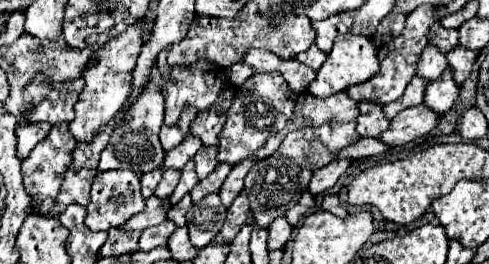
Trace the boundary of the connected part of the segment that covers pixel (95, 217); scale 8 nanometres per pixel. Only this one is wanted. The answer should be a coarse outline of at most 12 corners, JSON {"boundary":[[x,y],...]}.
{"boundary":[[130,169],[98,173],[90,231],[120,227],[144,209]]}

